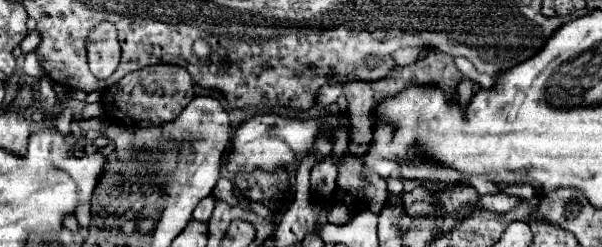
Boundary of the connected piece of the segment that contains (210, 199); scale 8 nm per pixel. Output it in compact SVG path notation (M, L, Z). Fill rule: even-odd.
M208 195L206 199L202 199L202 201L198 203L198 207L194 209L192 217L198 219L198 221L202 221L202 223L208 223L208 219L210 219L210 215L212 215L212 209L214 209L214 195Z

